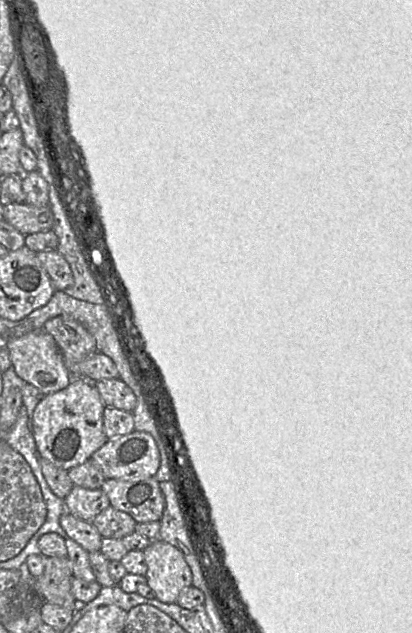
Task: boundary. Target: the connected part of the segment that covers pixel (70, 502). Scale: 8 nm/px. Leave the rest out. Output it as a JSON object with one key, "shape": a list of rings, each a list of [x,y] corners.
{"shape":[[[75,485],[64,501],[66,512],[84,521],[91,521],[110,506],[109,499],[101,488],[91,490]]]}

